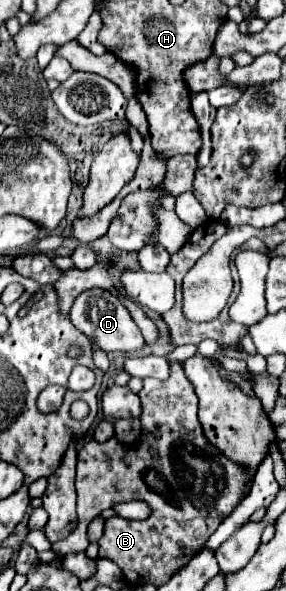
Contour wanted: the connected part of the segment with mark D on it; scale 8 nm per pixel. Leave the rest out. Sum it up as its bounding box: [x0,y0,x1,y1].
[71,289,145,351]

